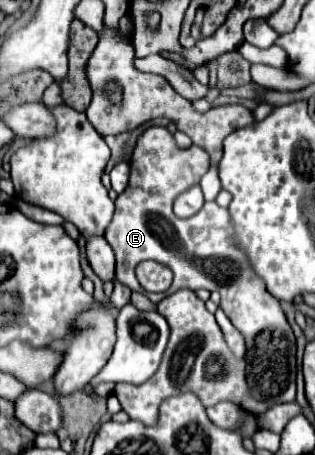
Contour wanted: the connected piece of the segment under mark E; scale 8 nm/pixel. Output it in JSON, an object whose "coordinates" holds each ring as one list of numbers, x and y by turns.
{"coordinates":[[149,126,137,138,129,166,129,184,115,200,115,216,105,232,107,240,91,238,87,242,87,258,93,272,103,282,115,278,135,292,141,290,141,282,147,290,143,294,153,304,181,288,217,290,221,294,223,312,247,340,247,384,253,398,267,400,271,404,295,402,297,368,293,330,279,306,279,300,267,292,263,278,255,274,247,254,237,246,229,210,219,208,217,204,207,204,191,218,177,218,173,214,173,200,191,188,191,176,203,176,209,170,209,154,195,144,191,148,179,148,165,126]]}

